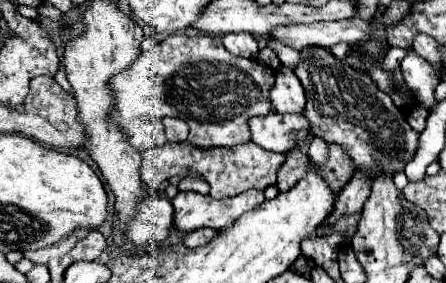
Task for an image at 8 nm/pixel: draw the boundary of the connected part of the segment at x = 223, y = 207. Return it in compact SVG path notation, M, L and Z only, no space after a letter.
M245 190L233 198L215 200L197 192L179 192L173 204L173 228L179 232L193 232L197 228L225 228L231 226L241 214L263 204L263 192Z

